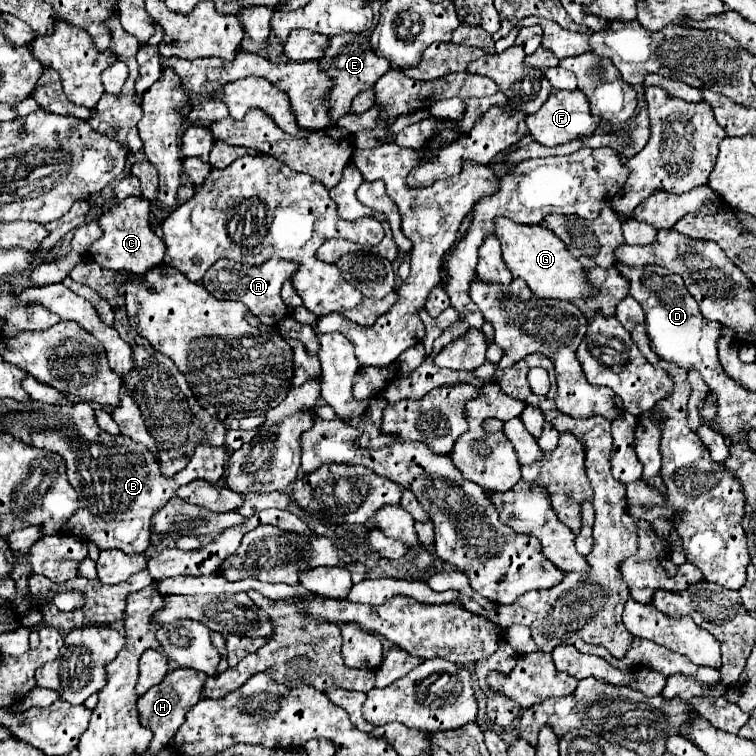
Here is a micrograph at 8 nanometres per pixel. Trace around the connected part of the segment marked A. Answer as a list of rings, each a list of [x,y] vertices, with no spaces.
[[[270,258],[268,262],[264,262],[264,266],[244,266],[238,262],[220,260],[208,268],[202,278],[202,286],[218,300],[236,300],[246,304],[248,310],[262,320],[262,324],[276,326],[280,320],[286,318],[288,312],[280,296],[280,288],[292,276],[292,270],[296,270],[296,264],[280,262],[280,258]]]

